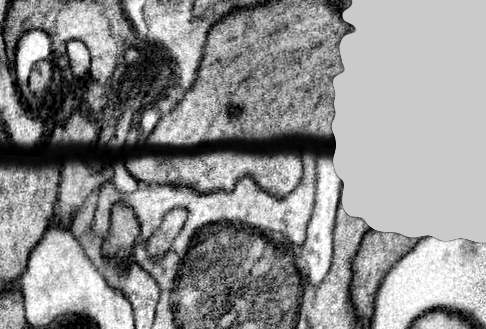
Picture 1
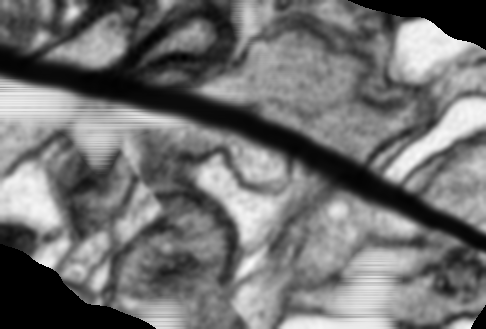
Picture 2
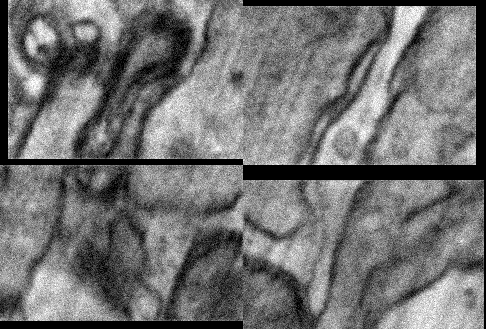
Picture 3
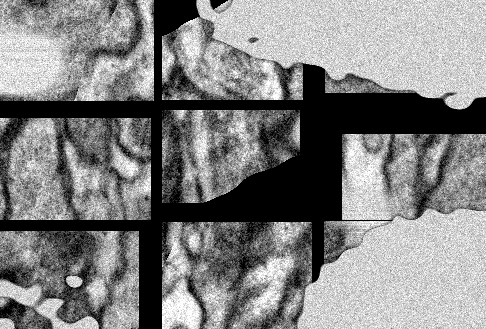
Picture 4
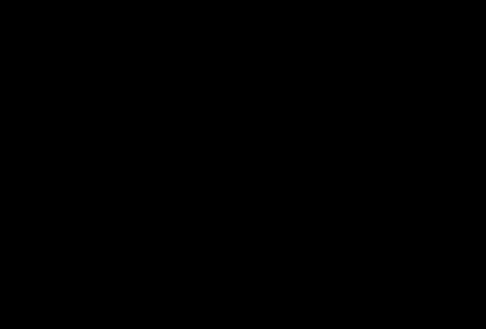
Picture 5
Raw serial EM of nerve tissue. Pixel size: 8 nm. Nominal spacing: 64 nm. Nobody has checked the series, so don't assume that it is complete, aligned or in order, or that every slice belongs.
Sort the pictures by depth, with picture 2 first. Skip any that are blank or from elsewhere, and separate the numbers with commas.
2, 3, 1, 4

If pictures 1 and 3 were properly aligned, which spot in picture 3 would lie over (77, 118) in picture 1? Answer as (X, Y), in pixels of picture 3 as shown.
(83, 82)

